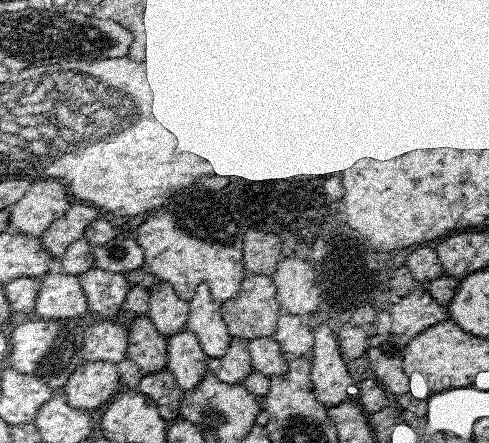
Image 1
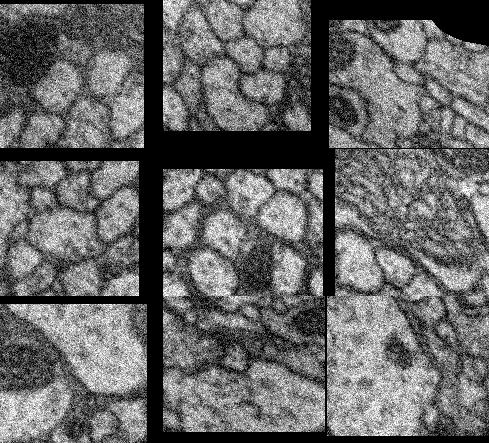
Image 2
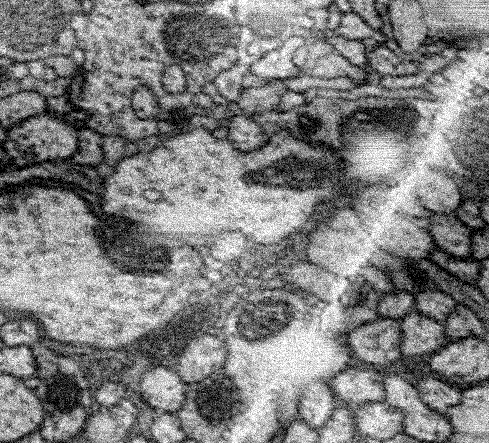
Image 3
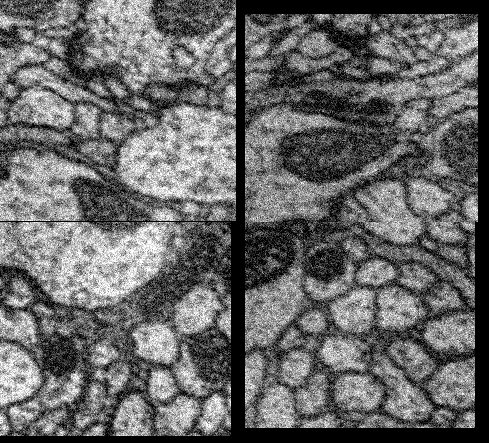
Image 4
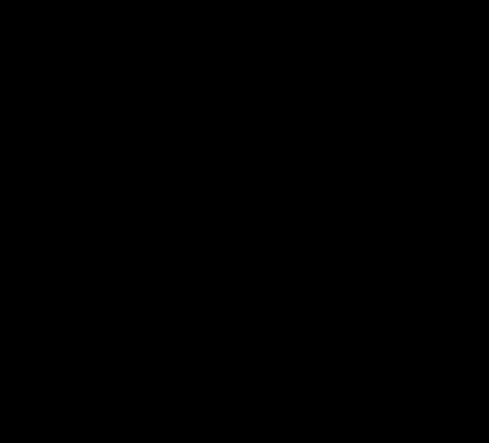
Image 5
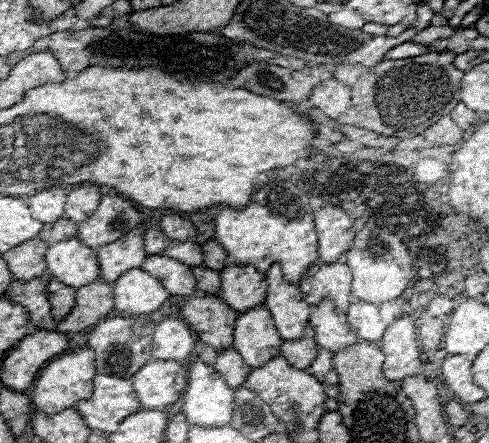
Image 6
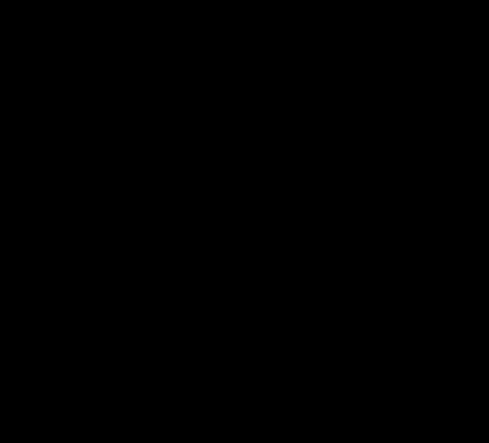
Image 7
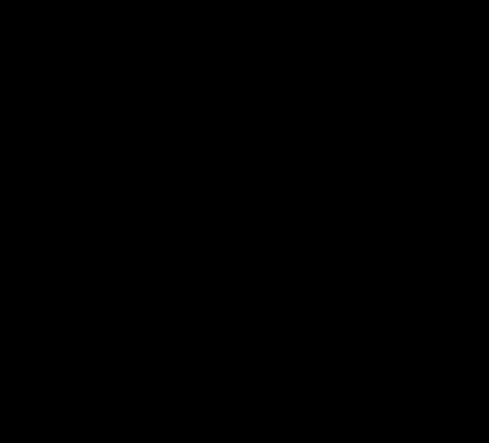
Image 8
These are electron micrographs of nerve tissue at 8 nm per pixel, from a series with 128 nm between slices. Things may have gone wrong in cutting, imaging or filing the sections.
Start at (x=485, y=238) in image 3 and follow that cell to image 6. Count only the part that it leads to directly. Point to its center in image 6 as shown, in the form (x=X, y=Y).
(x=27, y=261)

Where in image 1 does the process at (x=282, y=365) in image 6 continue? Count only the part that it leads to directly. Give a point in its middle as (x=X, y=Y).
(x=223, y=412)

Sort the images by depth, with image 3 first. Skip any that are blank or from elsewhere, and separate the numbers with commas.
3, 4, 2, 1, 6

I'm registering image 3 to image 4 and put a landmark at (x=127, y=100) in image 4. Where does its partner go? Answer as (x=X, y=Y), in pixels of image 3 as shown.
(x=130, y=129)

